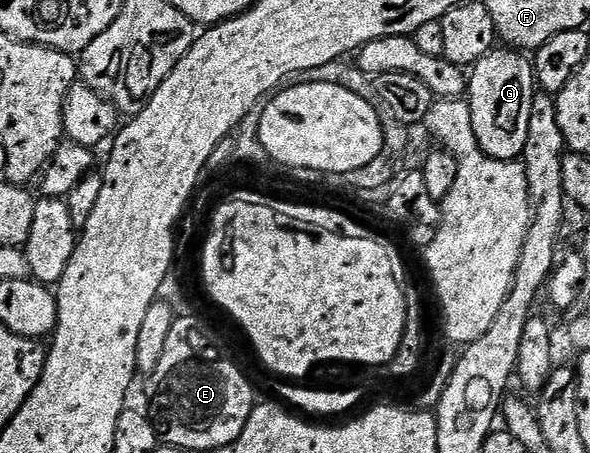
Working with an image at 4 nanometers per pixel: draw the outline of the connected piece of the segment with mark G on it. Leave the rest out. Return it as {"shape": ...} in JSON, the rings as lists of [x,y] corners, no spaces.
{"shape":[[[517,49],[489,51],[474,64],[468,75],[468,102],[472,109],[472,129],[484,154],[507,161],[521,156],[528,141],[528,121],[532,121],[535,94],[533,62]]]}

